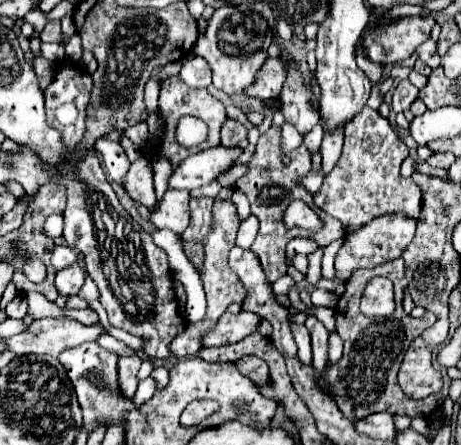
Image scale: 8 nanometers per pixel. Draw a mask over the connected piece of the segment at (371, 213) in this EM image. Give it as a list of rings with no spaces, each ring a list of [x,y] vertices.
[[[364,107],[362,113],[358,113],[346,125],[342,155],[340,155],[336,167],[324,177],[324,183],[322,183],[320,191],[314,195],[314,203],[322,211],[326,211],[328,215],[336,217],[344,225],[346,233],[352,233],[354,229],[362,227],[364,223],[376,219],[378,215],[386,215],[386,213],[406,213],[408,217],[418,219],[420,203],[422,203],[422,191],[418,189],[418,185],[412,179],[406,179],[406,177],[400,175],[400,165],[406,157],[408,157],[408,147],[396,137],[388,119],[380,117],[378,111],[374,111],[370,107]]]

